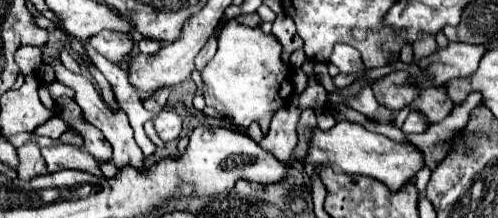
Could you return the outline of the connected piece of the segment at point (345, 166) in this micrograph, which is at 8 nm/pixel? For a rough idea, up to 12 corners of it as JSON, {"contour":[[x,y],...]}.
{"contour":[[363,125],[313,127],[313,167],[401,189],[423,167],[415,147]]}

